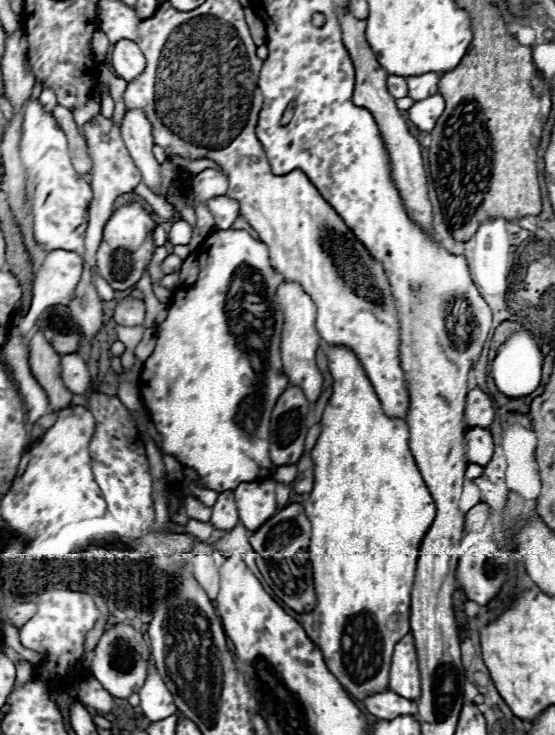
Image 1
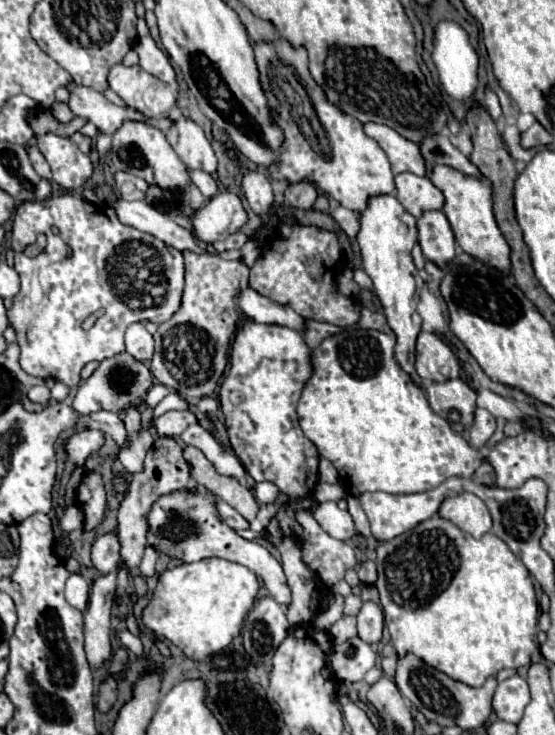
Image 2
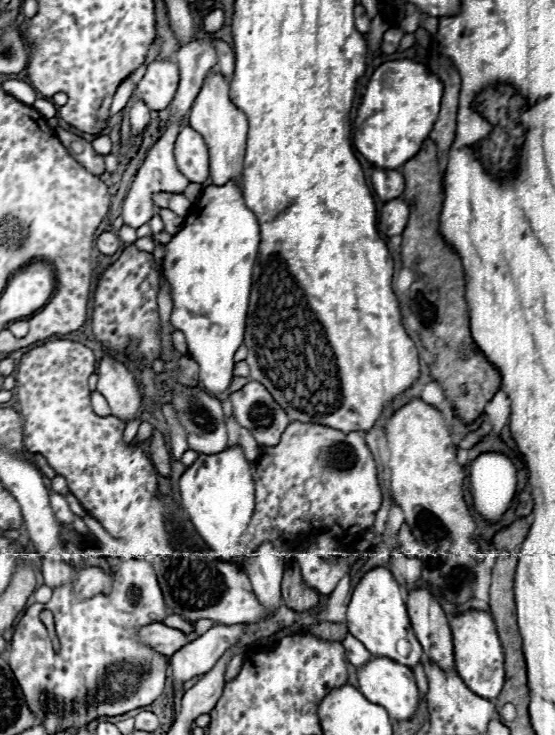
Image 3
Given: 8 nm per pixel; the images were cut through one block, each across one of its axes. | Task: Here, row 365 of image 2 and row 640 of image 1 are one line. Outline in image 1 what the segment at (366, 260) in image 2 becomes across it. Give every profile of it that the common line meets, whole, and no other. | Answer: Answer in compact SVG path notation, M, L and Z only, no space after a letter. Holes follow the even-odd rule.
M406 634L394 646L388 688L408 700L420 698L420 672L418 672L418 660L416 660L412 634Z

